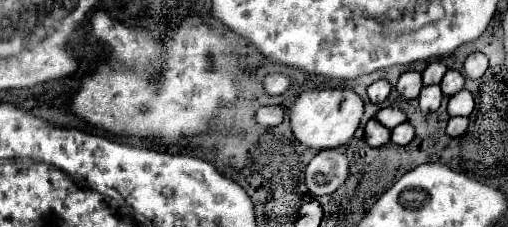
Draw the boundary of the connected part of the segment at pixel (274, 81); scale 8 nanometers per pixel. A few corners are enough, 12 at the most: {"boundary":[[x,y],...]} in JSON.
{"boundary":[[273,73],[263,79],[269,95],[281,95],[289,87],[289,77]]}

